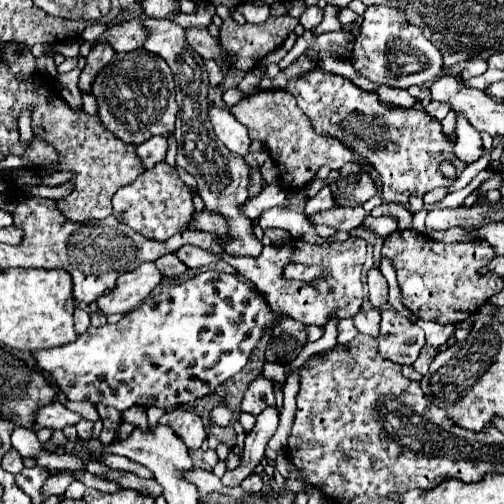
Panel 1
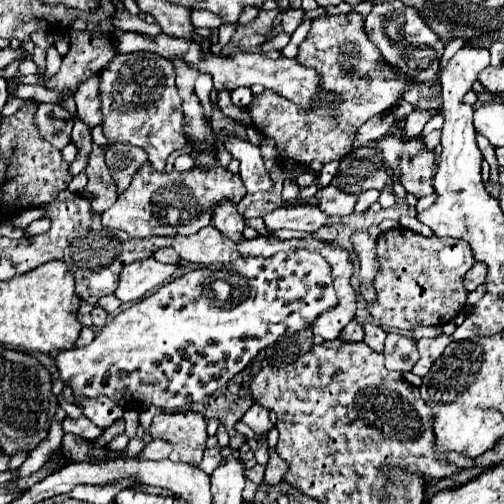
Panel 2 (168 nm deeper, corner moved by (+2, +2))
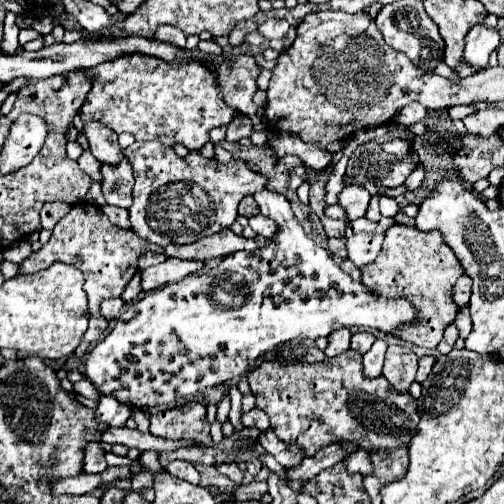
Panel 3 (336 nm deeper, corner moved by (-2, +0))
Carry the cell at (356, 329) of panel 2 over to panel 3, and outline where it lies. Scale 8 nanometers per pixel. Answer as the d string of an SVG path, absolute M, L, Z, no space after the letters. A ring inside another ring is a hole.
M356 333L356 335L352 335L352 349L354 351L358 351L358 353L366 353L370 347L372 347L372 343L374 343L374 335L370 335L370 333Z

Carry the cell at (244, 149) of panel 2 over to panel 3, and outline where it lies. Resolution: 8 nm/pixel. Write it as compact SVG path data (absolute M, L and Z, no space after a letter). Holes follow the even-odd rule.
M260 189L254 193L254 199L260 205L260 213L278 223L278 231L270 239L270 245L258 253L236 251L226 255L212 271L202 273L200 277L186 277L178 283L146 293L136 303L130 303L118 315L110 335L92 347L84 365L84 377L92 381L102 395L110 395L130 407L178 407L182 397L242 377L254 367L258 355L290 339L328 337L332 331L342 327L368 327L384 335L394 335L398 327L420 321L418 309L408 299L380 299L372 289L346 275L332 261L328 251L306 235L284 195L270 189ZM144 333L146 341L138 343Z

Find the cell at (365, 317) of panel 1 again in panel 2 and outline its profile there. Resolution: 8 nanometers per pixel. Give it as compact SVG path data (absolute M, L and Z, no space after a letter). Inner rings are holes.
M364 323L364 343L366 345L370 345L374 351L382 351L384 339L386 339L386 331L380 325Z

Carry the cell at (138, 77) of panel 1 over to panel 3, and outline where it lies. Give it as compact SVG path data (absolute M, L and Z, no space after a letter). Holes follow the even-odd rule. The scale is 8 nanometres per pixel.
M134 53L92 67L86 71L86 75L92 81L92 89L80 109L84 125L90 121L98 121L104 127L116 131L118 135L126 131L142 141L160 141L168 147L184 145L190 151L198 151L208 141L210 129L228 125L234 119L234 115L238 115L238 111L228 107L228 103L222 99L222 93L218 91L218 77L214 75L214 71L210 71L210 67L206 67L206 63L202 63L200 59L186 59L186 63L174 65L158 57Z

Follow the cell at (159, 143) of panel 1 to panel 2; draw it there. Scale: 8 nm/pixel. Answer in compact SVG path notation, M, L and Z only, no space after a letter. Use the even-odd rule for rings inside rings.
M116 143L106 151L106 163L112 171L112 177L116 179L118 193L122 193L126 185L130 185L136 169L142 165L148 165L150 161L142 147L136 147L130 143Z

